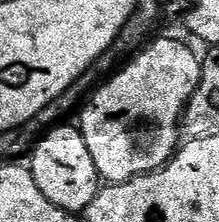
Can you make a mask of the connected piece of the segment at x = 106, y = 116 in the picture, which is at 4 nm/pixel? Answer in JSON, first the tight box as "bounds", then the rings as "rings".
{"bounds":[79,38,202,183],"rings":[[[158,38],[149,41],[127,65],[107,79],[101,90],[97,89],[79,111],[79,132],[86,140],[86,148],[90,148],[90,156],[94,156],[94,168],[105,183],[125,182],[163,170],[181,145],[184,109],[200,83],[202,62],[190,47],[172,38]]]}

